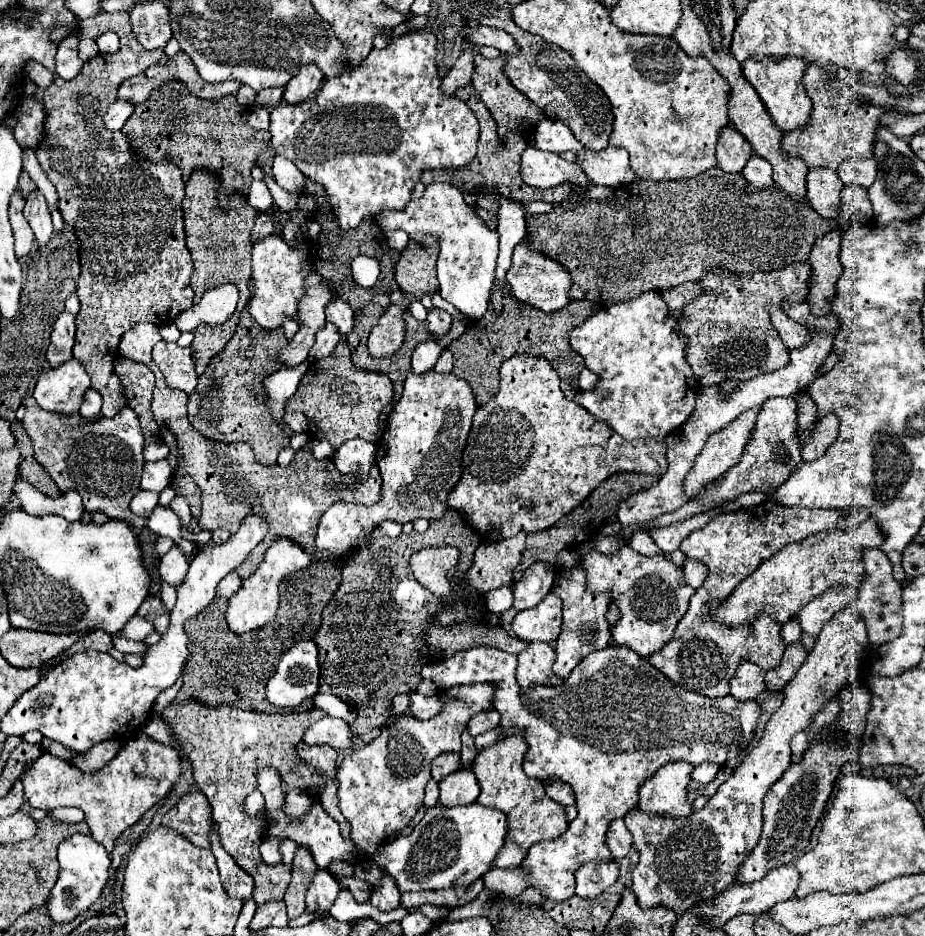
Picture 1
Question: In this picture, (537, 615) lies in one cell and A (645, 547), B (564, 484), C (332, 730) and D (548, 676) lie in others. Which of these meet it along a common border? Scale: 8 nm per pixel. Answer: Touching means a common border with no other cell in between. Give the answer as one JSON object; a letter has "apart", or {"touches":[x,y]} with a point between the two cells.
{"A":"apart","B":"apart","C":"apart","D":{"touches":[541,641]}}

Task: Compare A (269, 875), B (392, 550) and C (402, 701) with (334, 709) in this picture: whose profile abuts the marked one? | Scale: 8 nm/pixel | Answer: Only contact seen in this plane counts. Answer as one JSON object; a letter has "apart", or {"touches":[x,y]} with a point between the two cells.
{"A":{"touches":[321,708]},"B":{"touches":[356,712]},"C":"apart"}

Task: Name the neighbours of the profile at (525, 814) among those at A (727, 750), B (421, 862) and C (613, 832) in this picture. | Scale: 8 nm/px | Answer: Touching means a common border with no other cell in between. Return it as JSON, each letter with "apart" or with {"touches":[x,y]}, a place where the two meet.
{"A":{"touches":[531,847]},"B":{"touches":[507,823]},"C":"apart"}

